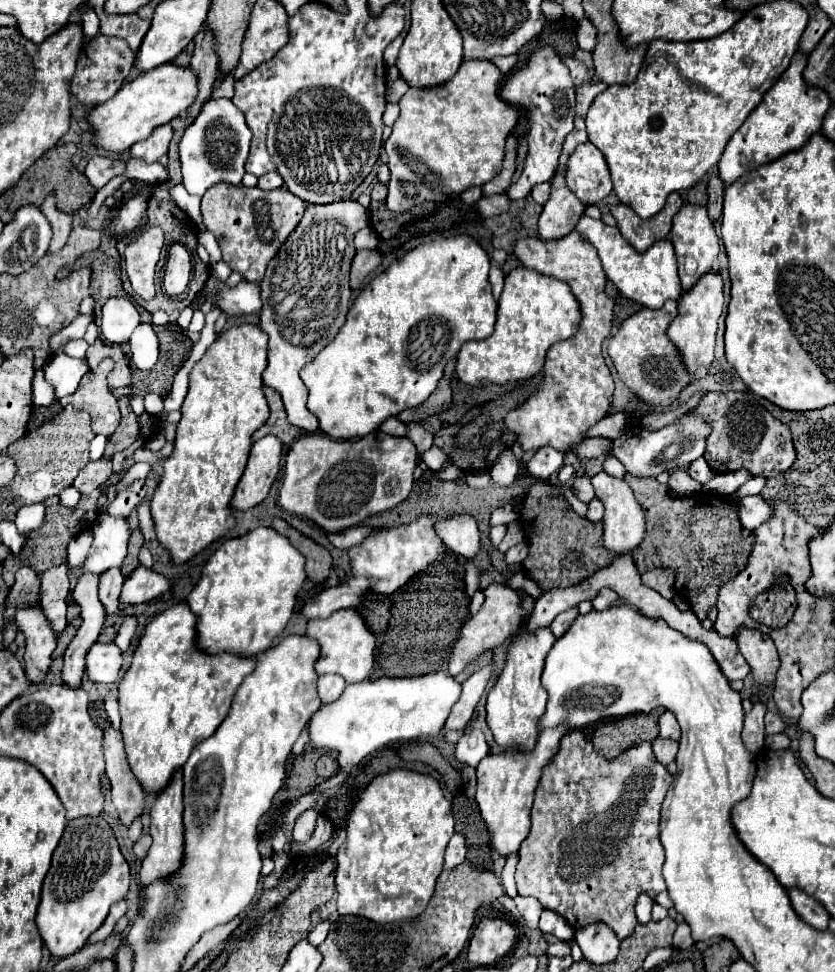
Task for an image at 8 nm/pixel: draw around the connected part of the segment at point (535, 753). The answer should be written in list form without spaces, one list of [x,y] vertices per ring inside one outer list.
[[[559,725],[555,729],[541,729],[537,737],[537,745],[531,751],[521,749],[505,749],[499,755],[487,755],[477,765],[477,805],[481,811],[481,817],[485,819],[487,831],[489,831],[489,847],[501,855],[507,857],[515,853],[521,845],[521,841],[529,835],[529,813],[533,805],[533,795],[539,785],[543,767],[557,755],[559,743],[563,735],[569,733],[567,725]]]

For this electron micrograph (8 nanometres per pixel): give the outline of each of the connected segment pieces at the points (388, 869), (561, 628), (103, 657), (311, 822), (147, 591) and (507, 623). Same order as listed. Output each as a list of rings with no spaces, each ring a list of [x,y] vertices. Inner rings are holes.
[[[393,769],[375,777],[361,793],[347,819],[347,839],[337,853],[337,911],[339,915],[359,915],[371,921],[413,919],[425,911],[435,893],[437,877],[443,871],[443,853],[453,837],[453,811],[441,785],[431,775],[409,769]]]
[[[573,607],[573,609],[569,609],[569,611],[561,613],[561,615],[557,615],[555,621],[551,623],[553,635],[555,635],[555,637],[561,637],[561,635],[569,629],[569,625],[575,621],[575,617],[577,617],[577,607]]]
[[[95,643],[87,653],[85,661],[87,661],[87,673],[91,681],[109,685],[115,683],[119,677],[119,671],[123,667],[123,651],[115,643],[109,645]]]
[[[307,809],[297,817],[295,827],[293,827],[293,841],[295,843],[305,843],[311,839],[311,835],[315,831],[317,817],[319,817],[319,813],[315,809]]]
[[[137,567],[123,585],[117,615],[123,613],[131,605],[147,603],[147,601],[163,595],[165,591],[169,591],[169,587],[171,587],[169,579],[165,579],[163,575],[159,575],[147,567]]]
[[[505,581],[491,583],[483,593],[485,593],[485,603],[481,605],[479,613],[465,623],[465,627],[461,629],[461,639],[457,641],[457,645],[451,653],[449,671],[453,675],[461,673],[465,669],[465,665],[469,665],[469,661],[479,657],[485,649],[495,649],[497,645],[511,639],[517,633],[517,629],[521,627],[521,623],[525,621],[525,617],[529,617],[535,607],[535,599],[531,595],[523,597],[523,601],[521,601],[519,589],[511,589]]]

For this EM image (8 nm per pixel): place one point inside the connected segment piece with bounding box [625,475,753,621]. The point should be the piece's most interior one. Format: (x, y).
(702, 529)

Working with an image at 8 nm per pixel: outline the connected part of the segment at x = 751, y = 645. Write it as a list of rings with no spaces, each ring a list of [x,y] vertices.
[[[743,627],[735,633],[735,641],[739,645],[741,655],[745,655],[747,663],[751,665],[753,679],[757,683],[773,683],[779,667],[775,643],[759,629],[743,629]]]

